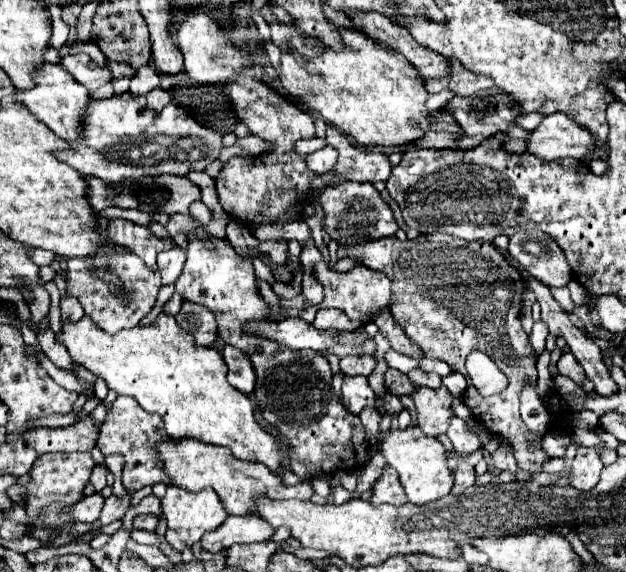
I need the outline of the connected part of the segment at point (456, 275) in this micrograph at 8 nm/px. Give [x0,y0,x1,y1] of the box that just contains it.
[338,234,548,472]

